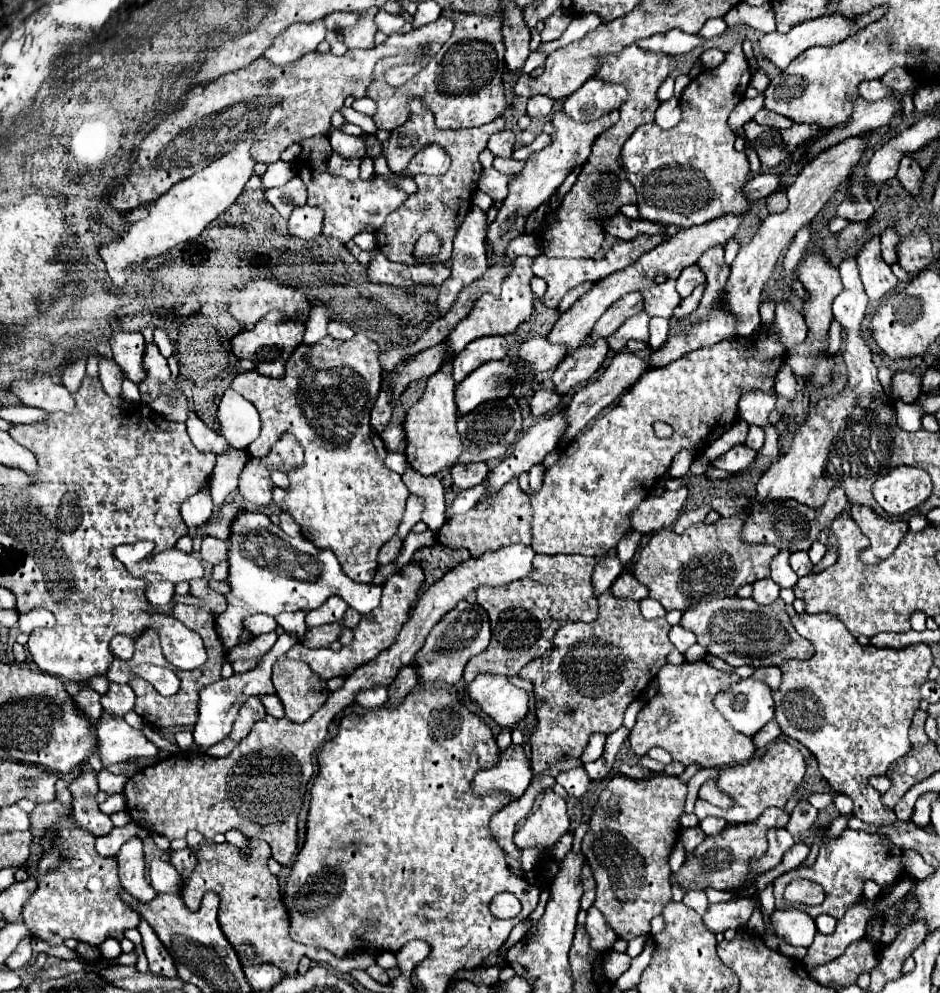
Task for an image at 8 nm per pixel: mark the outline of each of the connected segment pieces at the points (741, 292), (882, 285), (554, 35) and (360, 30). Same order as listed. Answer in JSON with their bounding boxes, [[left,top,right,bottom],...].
[[725,138,865,336],[857,238,899,304],[541,8,573,44],[337,8,377,48]]

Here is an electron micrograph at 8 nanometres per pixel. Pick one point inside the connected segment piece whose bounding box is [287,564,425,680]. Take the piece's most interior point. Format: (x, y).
(377, 630)

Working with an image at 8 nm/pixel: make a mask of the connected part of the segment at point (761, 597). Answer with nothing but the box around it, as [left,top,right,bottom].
[753,578,779,606]

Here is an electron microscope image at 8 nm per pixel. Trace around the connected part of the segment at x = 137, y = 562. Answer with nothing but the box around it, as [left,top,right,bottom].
[115,541,205,582]

